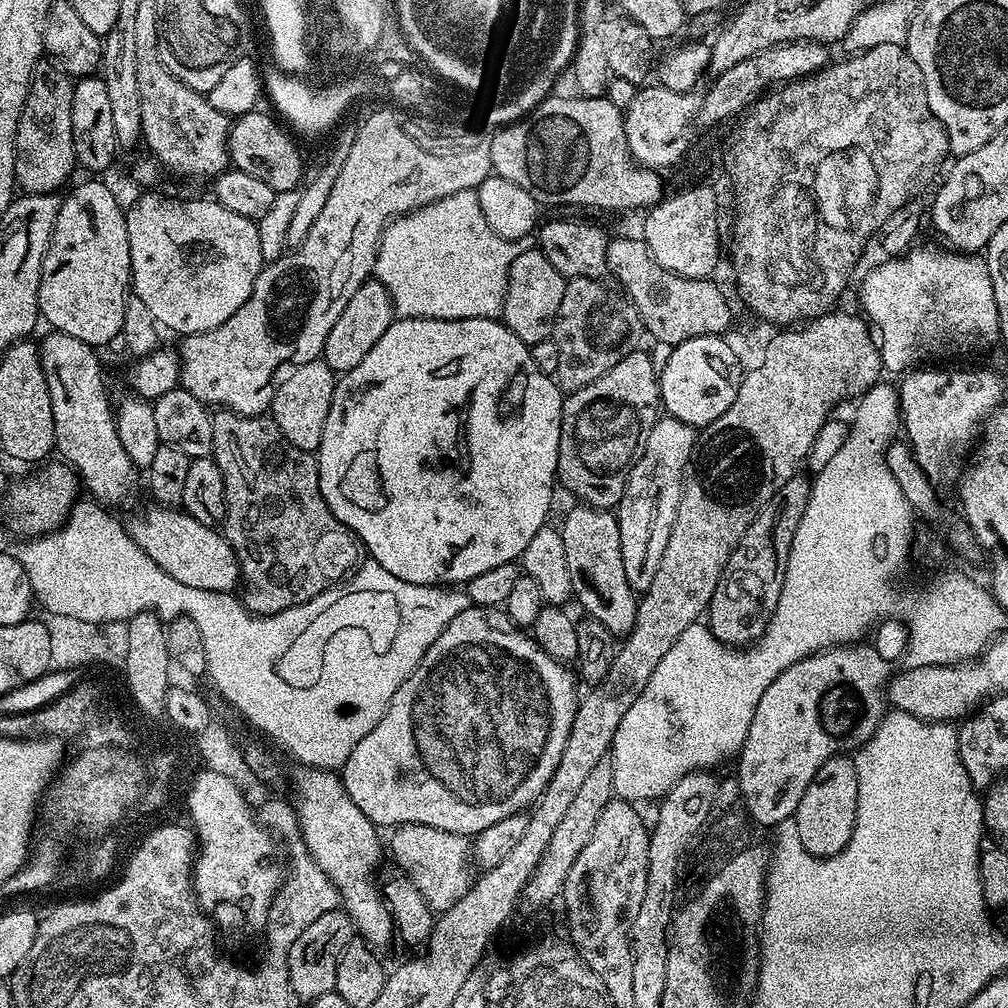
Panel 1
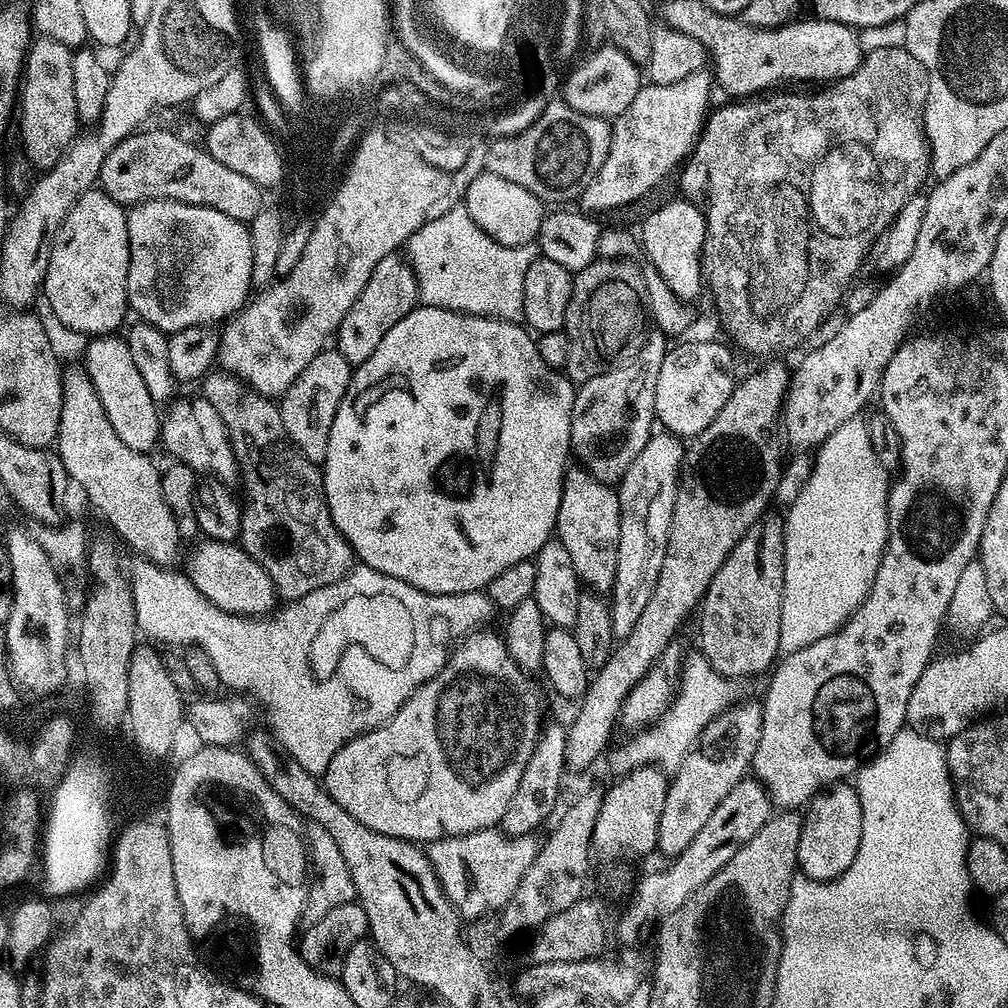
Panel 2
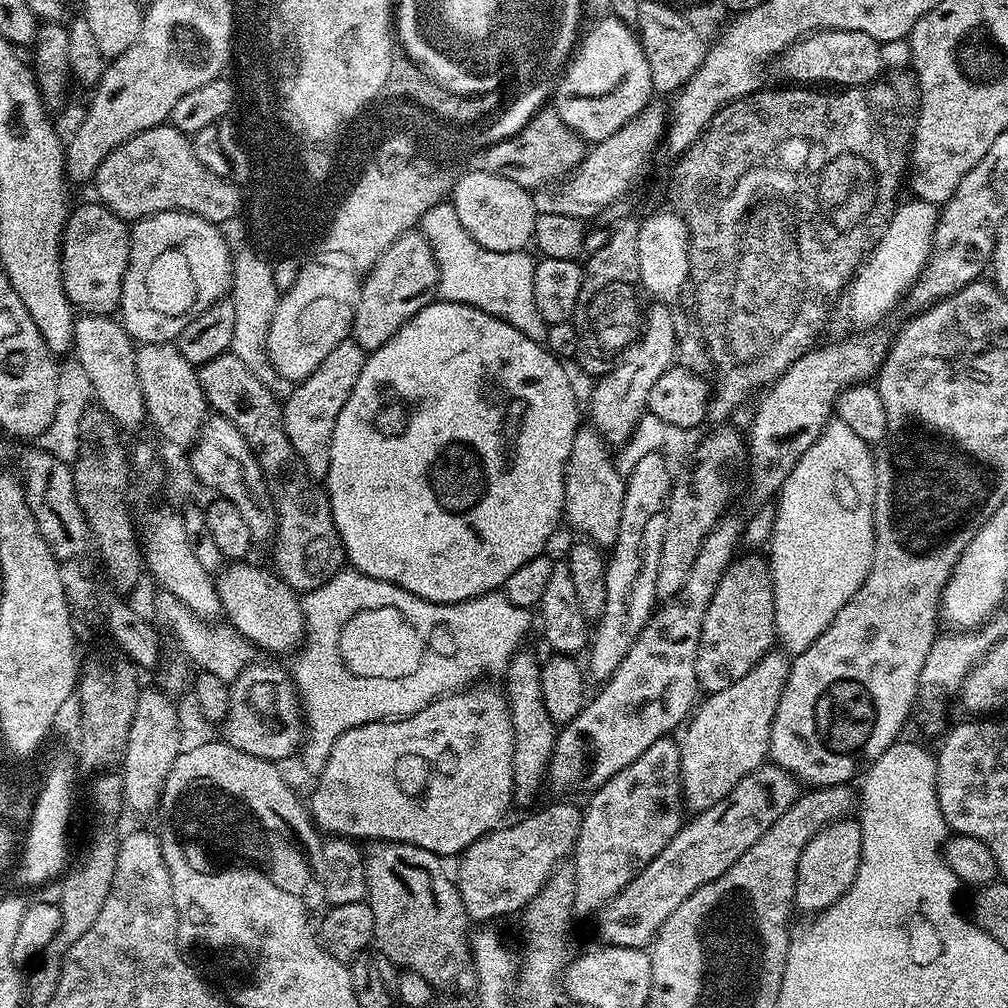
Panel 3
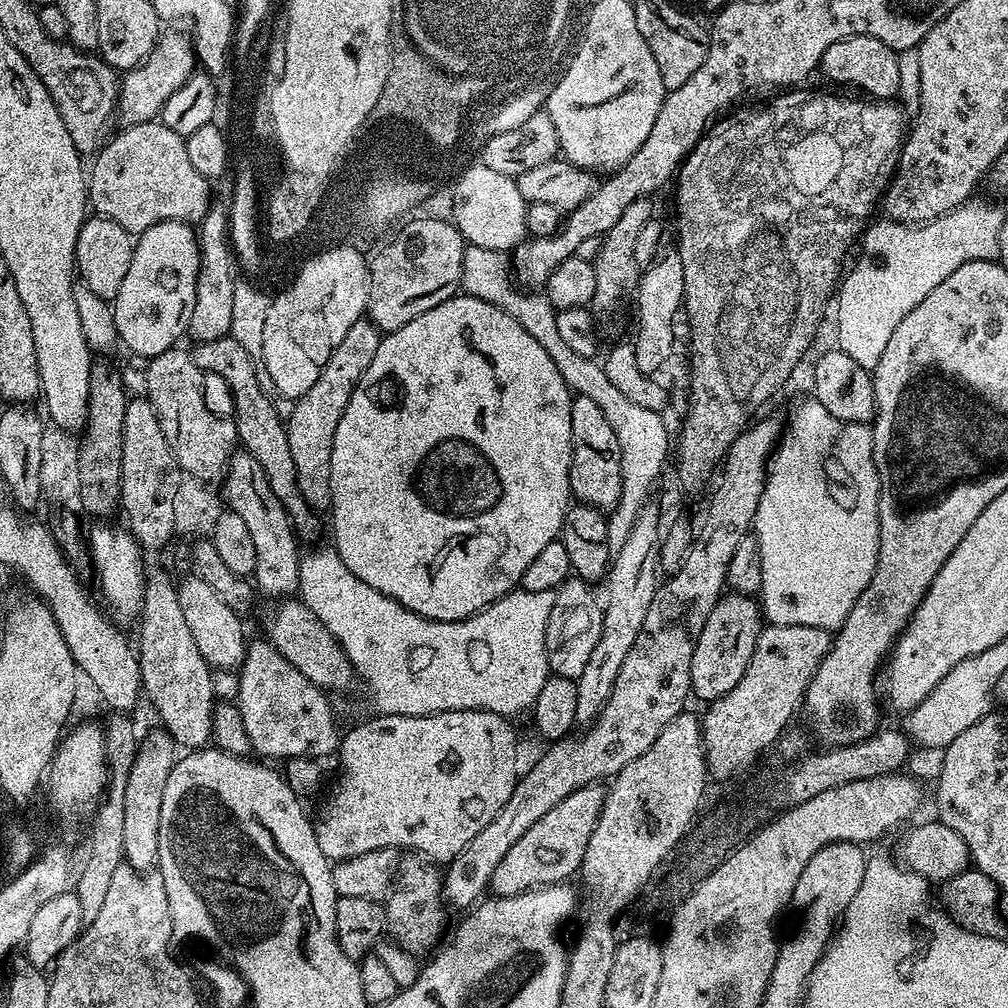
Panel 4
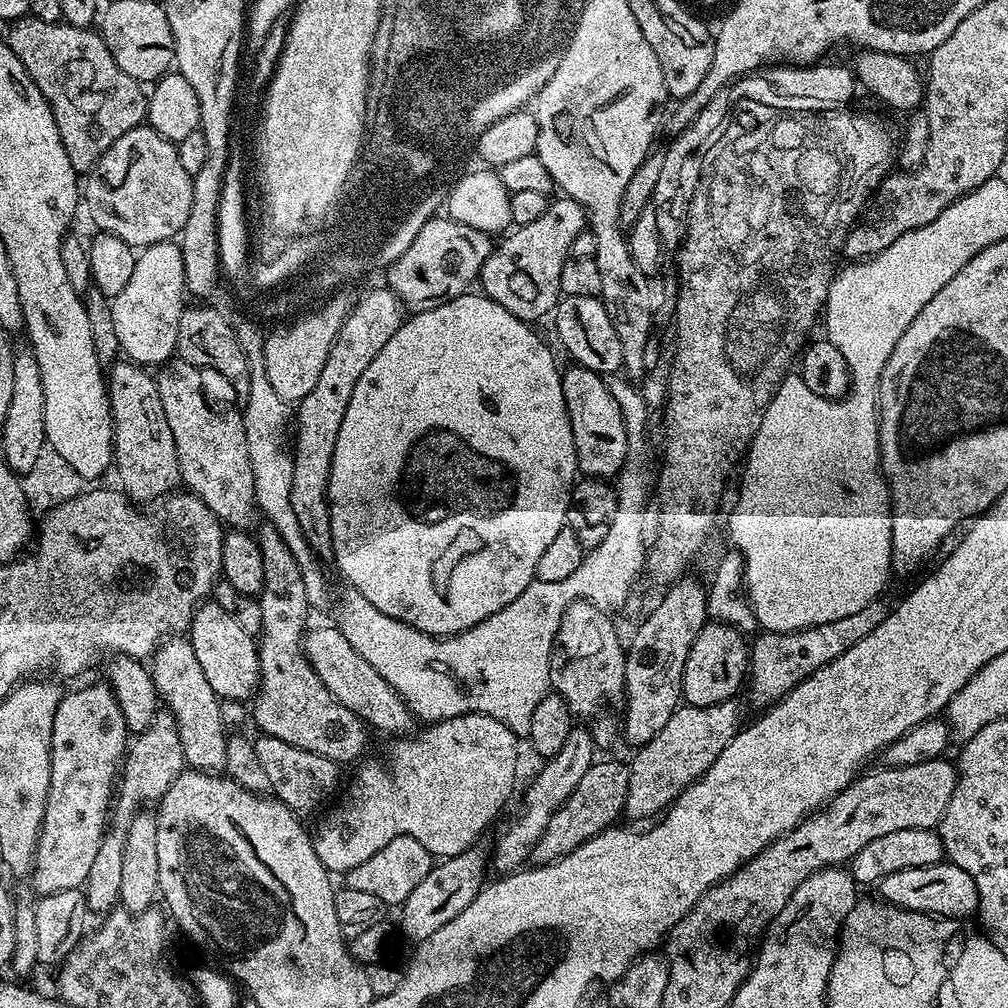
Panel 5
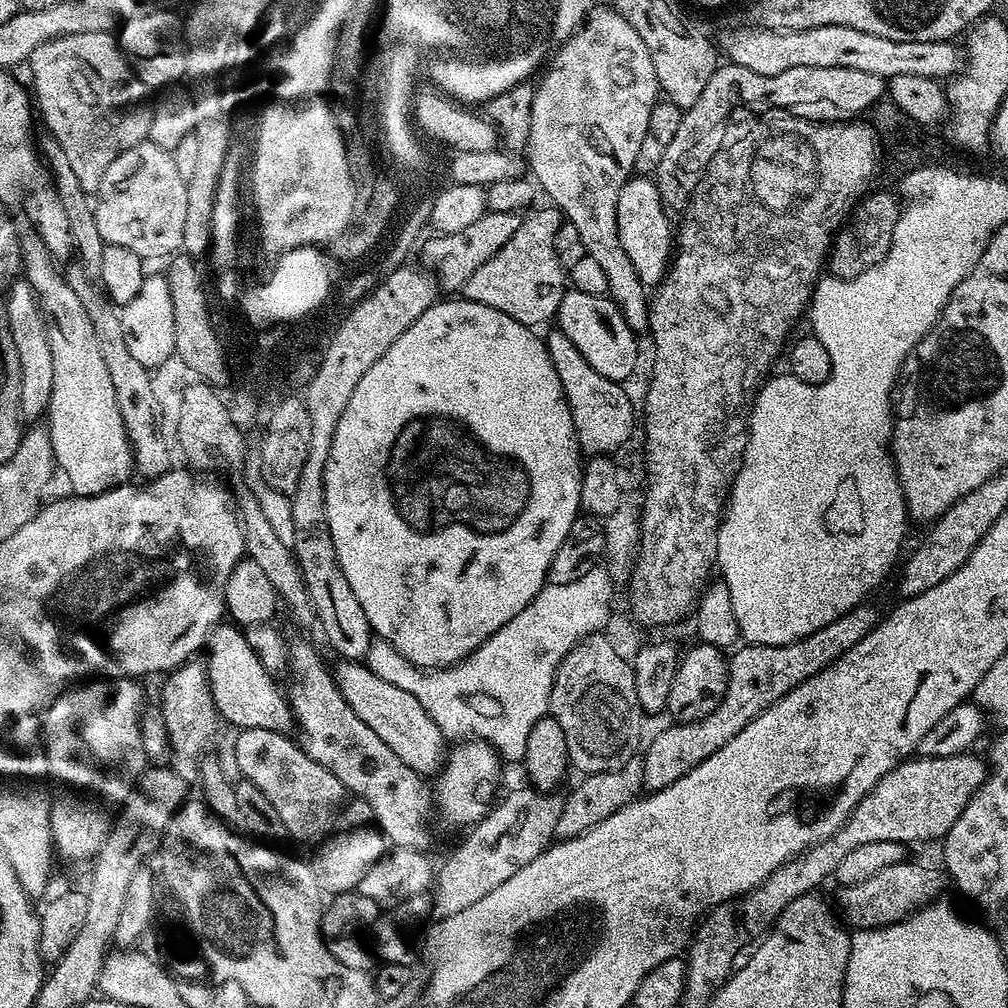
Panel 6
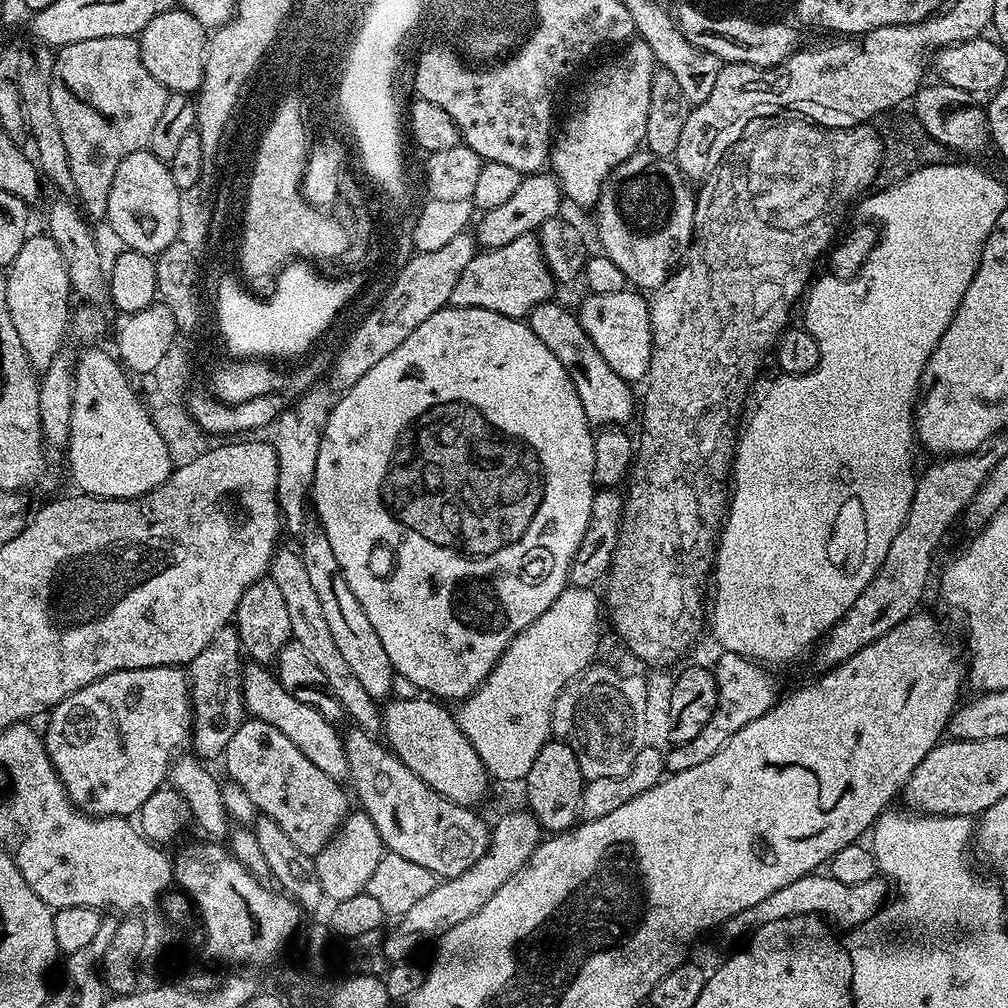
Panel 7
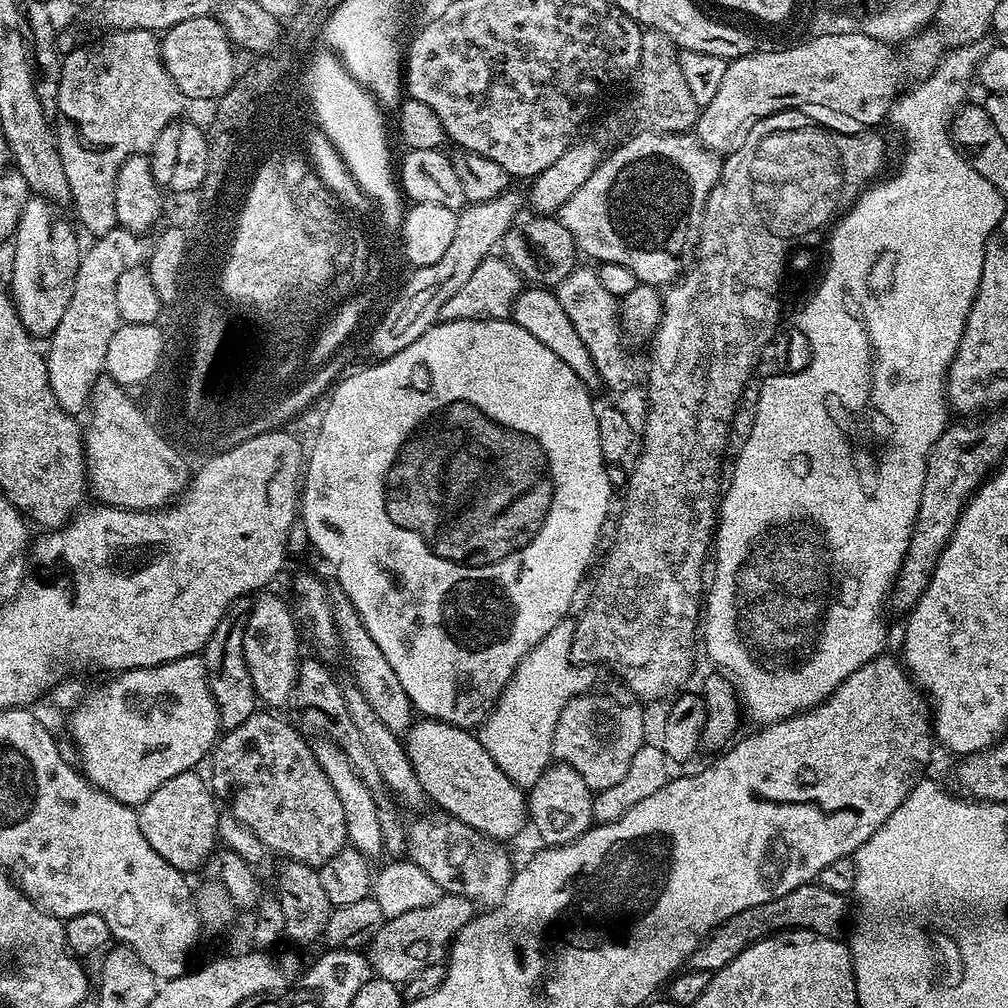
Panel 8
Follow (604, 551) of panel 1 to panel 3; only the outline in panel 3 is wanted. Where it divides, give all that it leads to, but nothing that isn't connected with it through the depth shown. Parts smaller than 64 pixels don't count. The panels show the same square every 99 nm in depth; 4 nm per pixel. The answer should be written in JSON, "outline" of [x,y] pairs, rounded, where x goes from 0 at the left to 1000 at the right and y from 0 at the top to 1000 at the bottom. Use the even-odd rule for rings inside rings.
{"outline":[[[586,423],[571,427],[569,442],[565,442],[565,454],[560,463],[559,515],[576,533],[582,534],[596,546],[606,545],[613,534],[613,522],[617,518],[620,473],[611,465],[609,452],[595,430]]]}

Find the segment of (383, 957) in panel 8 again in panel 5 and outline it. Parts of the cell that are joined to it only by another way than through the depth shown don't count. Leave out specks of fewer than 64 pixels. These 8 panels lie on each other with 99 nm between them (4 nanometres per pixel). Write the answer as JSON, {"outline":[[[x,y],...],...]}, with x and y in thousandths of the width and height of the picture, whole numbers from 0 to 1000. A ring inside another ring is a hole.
{"outline":[[[568,720],[558,744],[546,751],[533,771],[519,783],[520,799],[509,808],[504,822],[493,831],[492,842],[487,842],[486,857],[489,862],[492,860],[496,864],[493,866],[507,867],[527,850],[528,840],[534,835],[534,831],[538,831],[538,823],[542,823],[548,809],[563,795],[565,788],[569,788],[581,769],[581,764],[585,764],[592,753],[591,749],[593,750],[593,743],[587,735],[586,725],[579,720]]]}

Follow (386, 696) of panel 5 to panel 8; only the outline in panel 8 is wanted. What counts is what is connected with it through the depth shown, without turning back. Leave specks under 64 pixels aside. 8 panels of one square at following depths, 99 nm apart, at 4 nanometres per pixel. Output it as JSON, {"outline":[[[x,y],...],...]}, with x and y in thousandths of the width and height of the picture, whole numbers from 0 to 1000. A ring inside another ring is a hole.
{"outline":[[[417,712],[403,727],[405,751],[419,776],[419,784],[438,806],[470,819],[470,823],[497,835],[504,835],[522,821],[522,786],[514,782],[482,748],[475,729],[463,722],[446,720],[438,714]]]}

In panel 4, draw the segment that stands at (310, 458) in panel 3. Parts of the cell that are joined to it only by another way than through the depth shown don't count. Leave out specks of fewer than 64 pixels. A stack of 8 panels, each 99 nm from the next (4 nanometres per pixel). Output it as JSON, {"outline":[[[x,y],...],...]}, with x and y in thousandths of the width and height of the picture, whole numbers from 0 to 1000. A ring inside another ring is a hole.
{"outline":[[[360,315],[351,319],[319,363],[314,379],[292,397],[290,409],[284,415],[288,454],[292,454],[296,486],[314,510],[324,509],[329,503],[327,446],[331,446],[331,427],[335,427],[339,407],[343,407],[343,399],[347,399],[347,391],[351,391],[359,371],[363,371],[363,363],[371,359],[378,336],[377,326],[368,317]]]}

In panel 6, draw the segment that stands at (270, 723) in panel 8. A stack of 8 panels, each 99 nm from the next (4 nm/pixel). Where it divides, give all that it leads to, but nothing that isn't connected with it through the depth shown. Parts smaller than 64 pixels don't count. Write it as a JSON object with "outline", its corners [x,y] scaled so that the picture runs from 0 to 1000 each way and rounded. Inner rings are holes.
{"outline":[[[244,722],[235,730],[232,756],[237,760],[239,769],[252,776],[264,792],[272,796],[272,804],[276,804],[280,811],[283,826],[294,833],[316,834],[324,830],[327,825],[325,820],[343,791],[339,776],[335,776],[323,760],[312,756],[297,737],[283,727]]]}

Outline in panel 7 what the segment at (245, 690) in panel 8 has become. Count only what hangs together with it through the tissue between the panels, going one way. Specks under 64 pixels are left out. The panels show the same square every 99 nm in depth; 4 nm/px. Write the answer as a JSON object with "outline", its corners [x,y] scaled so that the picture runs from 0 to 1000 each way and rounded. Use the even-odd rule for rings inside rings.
{"outline":[[[223,621],[204,637],[204,645],[186,660],[185,670],[190,692],[192,721],[188,726],[188,742],[198,750],[221,751],[228,732],[244,713],[242,704],[242,659],[238,631],[233,622]]]}

